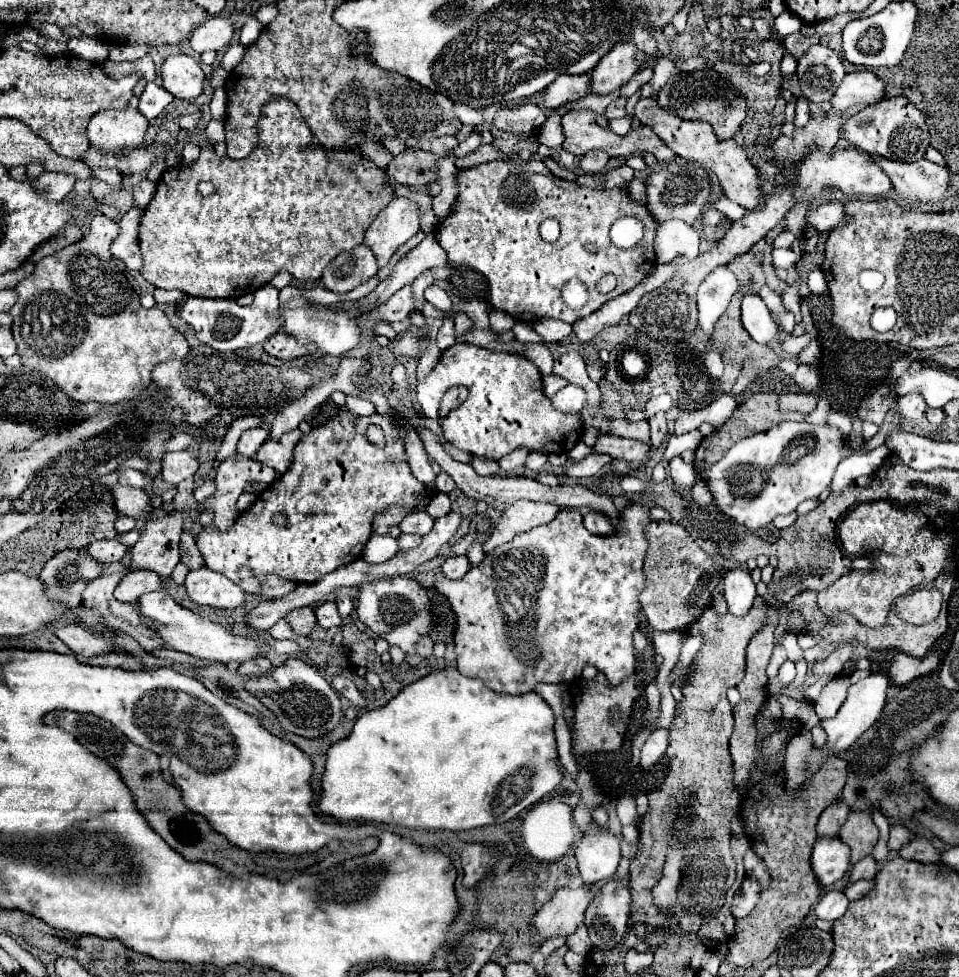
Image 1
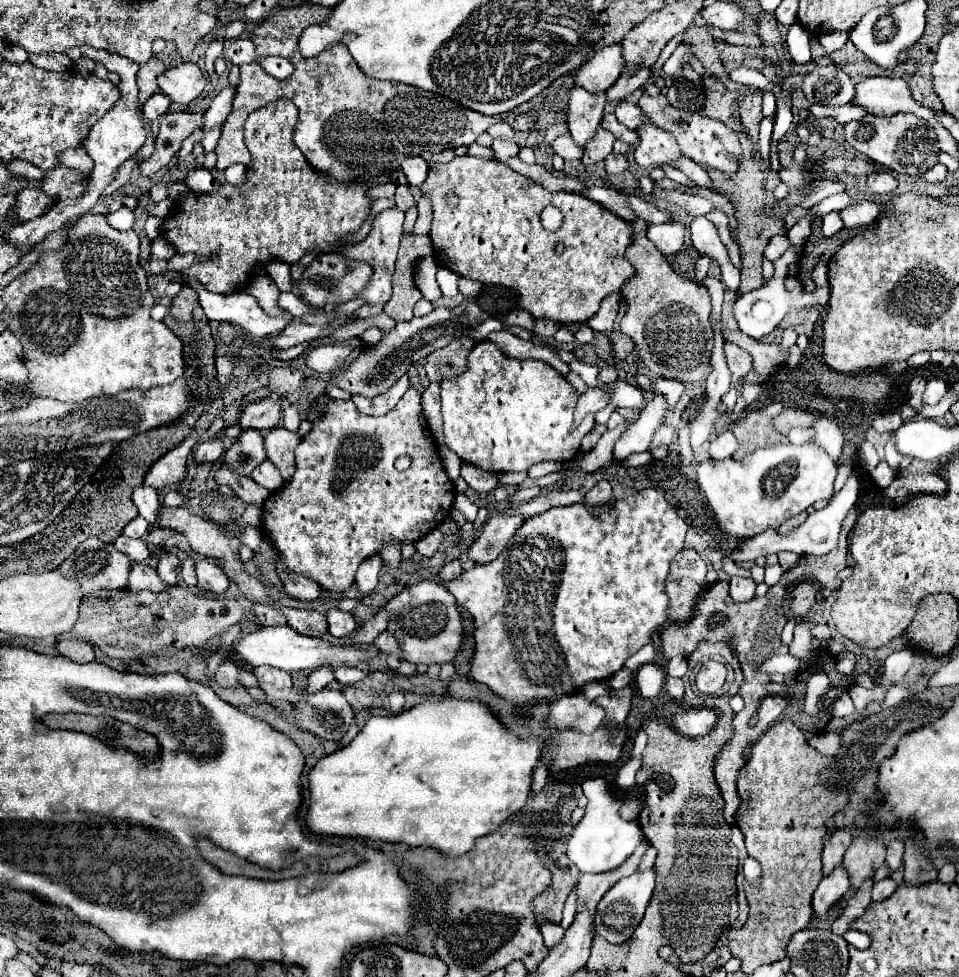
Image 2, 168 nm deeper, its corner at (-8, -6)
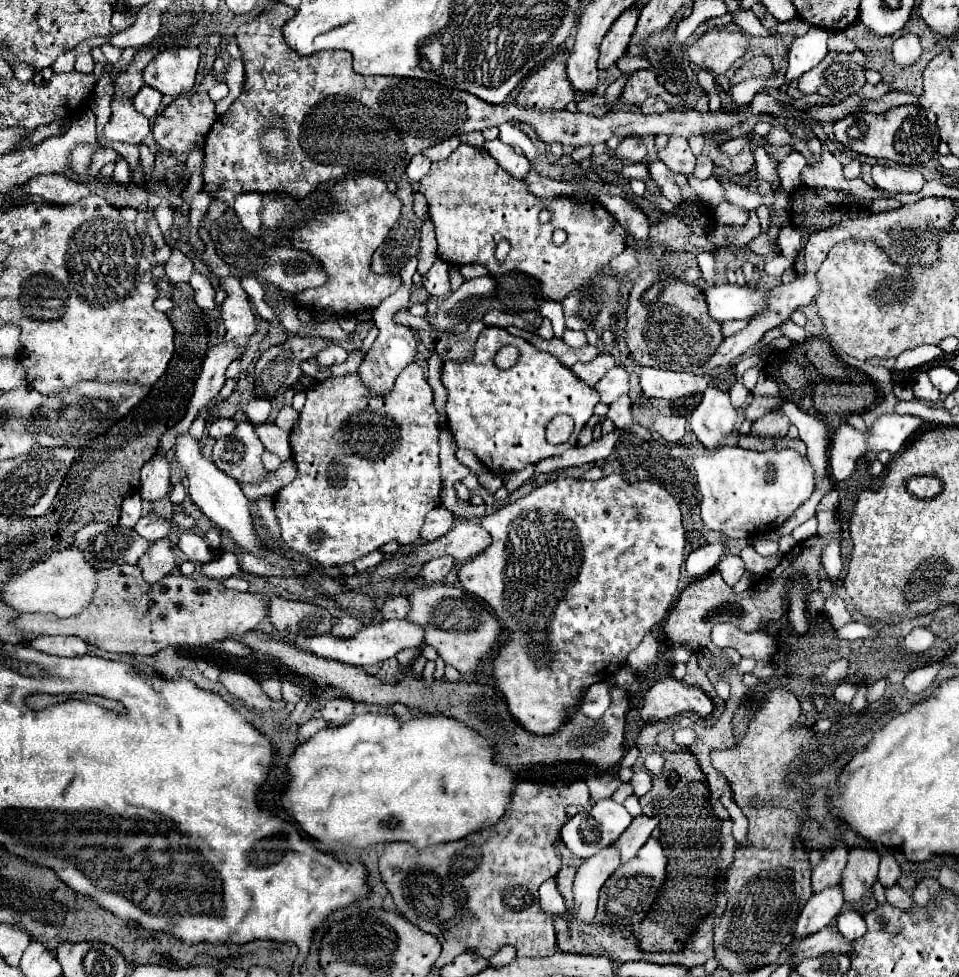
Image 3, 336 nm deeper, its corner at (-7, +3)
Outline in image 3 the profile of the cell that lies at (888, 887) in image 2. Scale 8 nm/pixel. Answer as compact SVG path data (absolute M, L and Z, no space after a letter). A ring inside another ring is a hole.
M894 884L894 886L888 886L886 888L886 900L892 904L892 906L896 906L896 908L902 908L902 910L906 910L906 908L912 908L912 898L910 898L910 894L900 886L900 884Z

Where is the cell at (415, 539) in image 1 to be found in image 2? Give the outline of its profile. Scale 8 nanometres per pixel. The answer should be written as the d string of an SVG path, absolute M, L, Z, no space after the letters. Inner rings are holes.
M433 529L431 533L427 533L421 541L417 541L415 543L415 549L417 549L417 553L419 555L423 555L423 557L431 557L437 549L439 549L439 545L441 545L441 541L443 541L443 531L441 529Z

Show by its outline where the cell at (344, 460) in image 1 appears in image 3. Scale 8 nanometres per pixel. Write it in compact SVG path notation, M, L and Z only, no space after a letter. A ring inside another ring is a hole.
M418 364L406 366L400 376L394 382L392 394L380 398L372 396L360 382L356 374L350 376L338 376L338 378L328 378L320 384L316 384L308 396L306 404L300 412L300 418L296 426L290 432L290 446L292 446L292 458L298 468L298 476L284 486L276 496L274 496L274 510L280 520L282 528L282 538L286 546L294 552L304 554L312 562L316 562L322 568L332 568L332 566L342 566L342 564L352 564L354 560L366 556L372 550L378 550L380 546L396 540L398 544L414 544L420 538L420 528L424 526L424 520L430 510L440 506L440 490L442 490L442 474L440 474L440 460L438 460L438 418L436 418L436 408L432 402L432 390L426 382L424 370Z

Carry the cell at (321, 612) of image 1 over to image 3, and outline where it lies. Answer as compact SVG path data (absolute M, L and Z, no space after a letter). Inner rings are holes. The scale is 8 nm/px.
M344 612L344 614L338 618L338 622L332 626L332 632L334 632L336 636L352 636L352 634L356 634L362 626L364 626L362 618Z

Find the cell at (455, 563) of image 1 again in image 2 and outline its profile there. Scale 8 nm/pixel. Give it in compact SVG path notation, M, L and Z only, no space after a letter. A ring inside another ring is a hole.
M449 561L449 563L445 563L445 565L439 569L439 575L441 575L443 581L453 581L453 579L457 579L461 573L463 573L463 569L461 569L461 563L459 563L459 561Z

